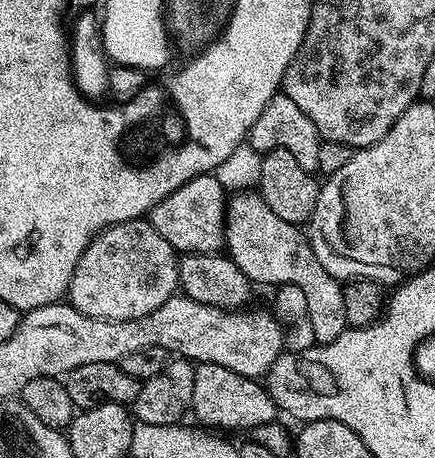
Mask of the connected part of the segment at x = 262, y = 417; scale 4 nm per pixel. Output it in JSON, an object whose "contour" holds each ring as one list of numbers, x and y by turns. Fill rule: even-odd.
{"contour":[[199,363,195,366,195,393,191,415,192,418,198,419,196,420,198,424,209,429,222,427,225,431,249,433,259,425,276,420,279,408,258,380,248,379,239,373,231,373,231,369,223,365]]}

